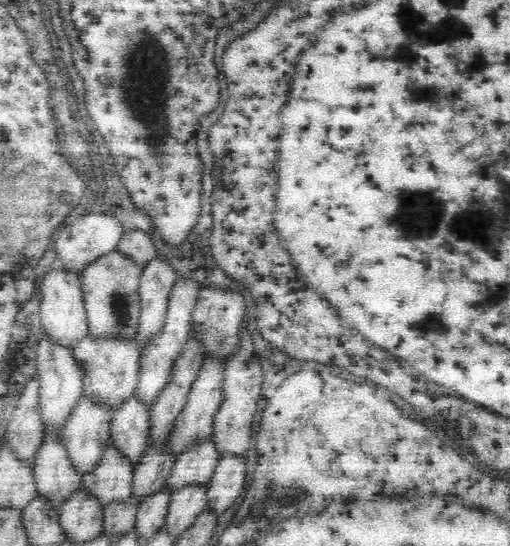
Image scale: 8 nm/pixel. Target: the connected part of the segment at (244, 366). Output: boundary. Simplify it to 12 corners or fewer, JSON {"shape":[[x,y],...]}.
{"shape":[[243,322],[225,364],[211,439],[245,458],[253,440],[262,369]]}

